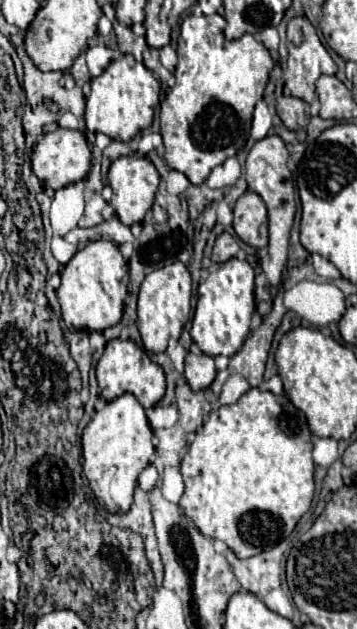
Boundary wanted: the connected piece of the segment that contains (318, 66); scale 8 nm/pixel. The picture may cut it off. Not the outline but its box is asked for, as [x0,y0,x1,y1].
[283,16,337,104]

